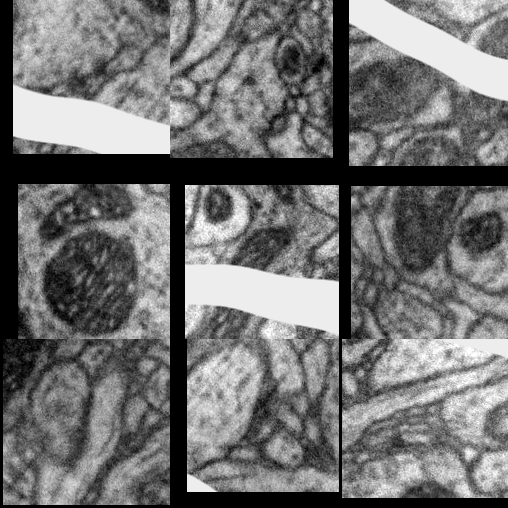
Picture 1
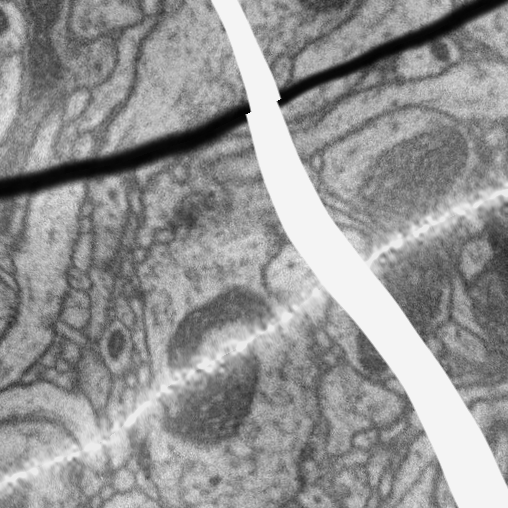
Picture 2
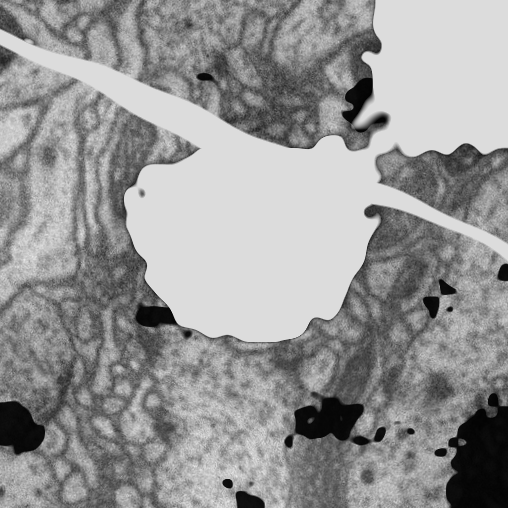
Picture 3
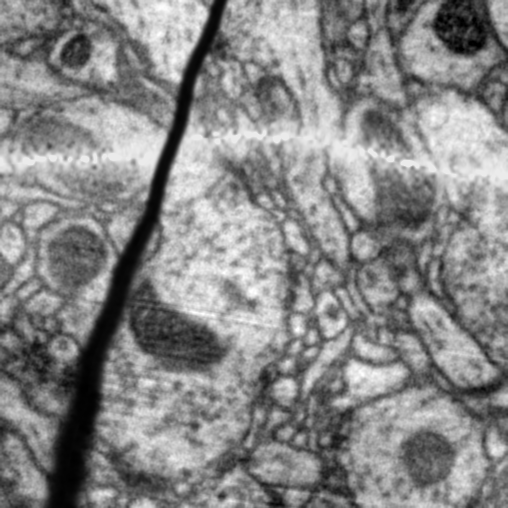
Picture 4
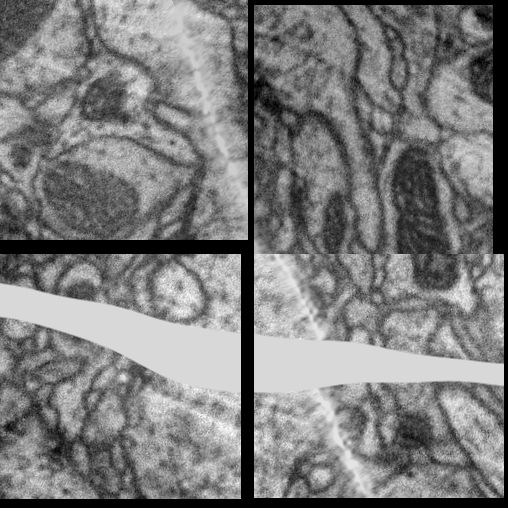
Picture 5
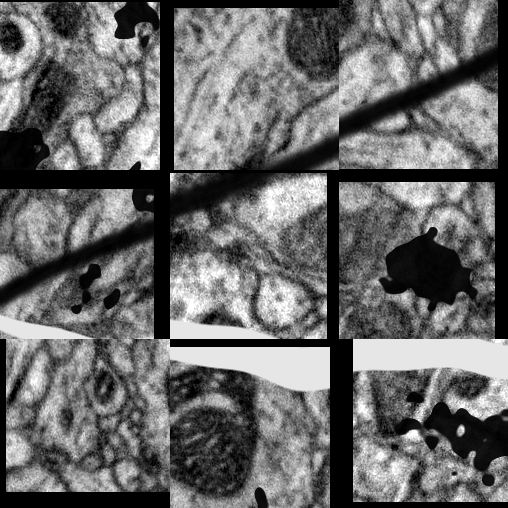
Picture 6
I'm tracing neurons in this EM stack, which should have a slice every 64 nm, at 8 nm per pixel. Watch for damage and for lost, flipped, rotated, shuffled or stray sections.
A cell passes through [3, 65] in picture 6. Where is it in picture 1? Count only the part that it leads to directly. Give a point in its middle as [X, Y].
[222, 213]

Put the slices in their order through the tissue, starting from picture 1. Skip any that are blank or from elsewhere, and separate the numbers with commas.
1, 6, 2, 4, 5, 3

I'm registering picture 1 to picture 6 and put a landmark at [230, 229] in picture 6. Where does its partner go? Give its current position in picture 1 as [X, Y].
[445, 420]

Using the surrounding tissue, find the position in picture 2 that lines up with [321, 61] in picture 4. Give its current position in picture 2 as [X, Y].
[113, 133]

